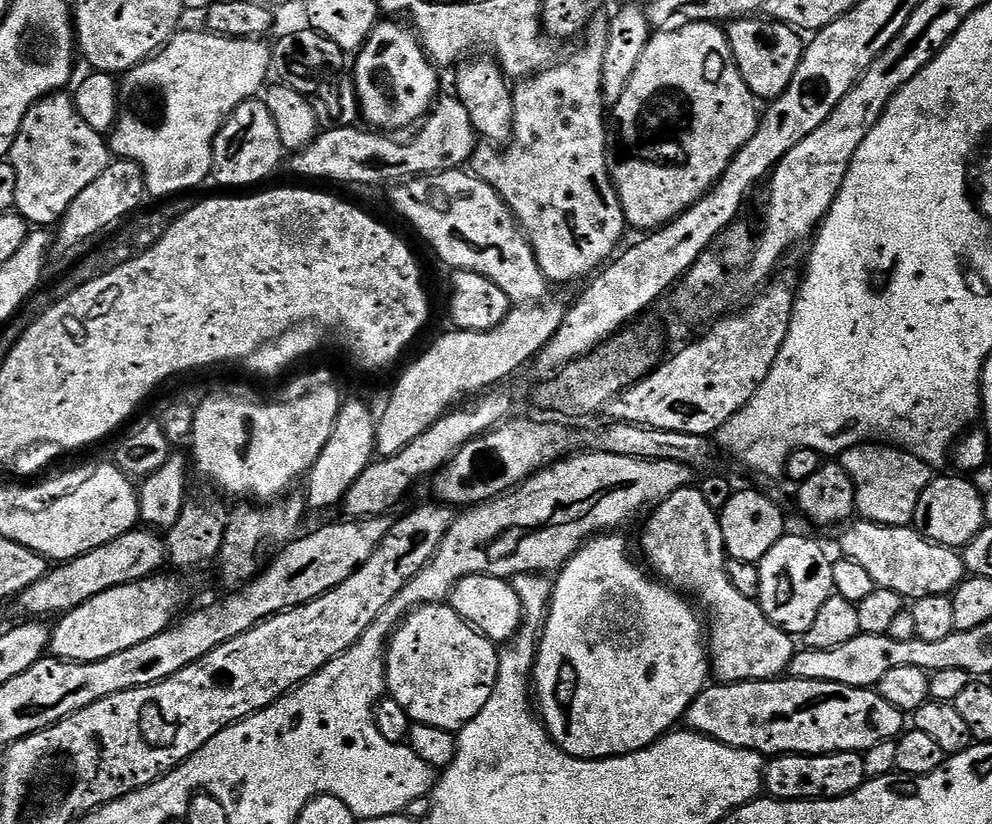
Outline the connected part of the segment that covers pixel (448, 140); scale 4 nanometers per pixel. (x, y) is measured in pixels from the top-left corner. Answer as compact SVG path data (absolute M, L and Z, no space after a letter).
M455 98L437 99L434 111L423 121L420 136L413 138L409 144L396 140L395 135L385 134L379 130L369 130L364 126L330 129L321 131L300 152L291 153L292 172L296 176L305 176L308 180L337 180L340 184L388 184L411 180L414 176L431 176L434 172L454 172L463 169L471 161L472 153L478 147L478 137L466 114L466 106Z

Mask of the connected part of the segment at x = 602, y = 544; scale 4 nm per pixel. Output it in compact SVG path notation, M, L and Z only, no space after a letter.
M601 534L591 537L568 559L567 564L559 569L552 585L548 621L544 624L544 633L540 636L540 646L536 650L536 666L530 673L531 679L534 681L534 700L538 705L538 715L544 722L544 728L563 752L577 756L579 760L605 760L611 756L625 756L631 752L648 748L660 737L667 736L683 721L694 698L698 698L698 694L704 691L710 680L706 624L701 613L675 588L668 587L667 583L661 582L655 575L645 571L643 567L640 569L632 561L631 554L628 553L627 538L620 535L624 534Z

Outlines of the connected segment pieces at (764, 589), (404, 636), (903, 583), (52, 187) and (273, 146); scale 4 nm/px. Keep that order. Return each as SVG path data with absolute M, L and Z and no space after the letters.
M785 534L770 551L760 559L760 608L766 614L774 626L778 626L783 632L787 632L793 638L803 637L806 630L810 630L810 625L814 623L814 618L818 615L818 610L822 610L822 605L828 601L836 591L834 586L834 570L832 565L833 557L828 557L824 553L824 548L816 540L811 540L808 536L792 536Z
M447 603L426 604L415 608L401 621L388 641L387 695L406 710L413 722L438 726L447 732L465 728L486 706L498 678L498 648L481 632L466 623Z
M860 518L849 523L841 532L844 532L840 536L843 559L853 560L858 562L858 566L863 566L870 578L874 578L876 587L894 590L894 594L909 601L949 595L965 579L963 555L955 548L933 544L915 527L895 528Z
M54 92L28 111L10 153L16 175L14 208L32 226L59 225L70 202L74 202L110 163L109 141L78 114L75 99L64 95L68 94Z
M253 98L242 102L238 110L224 123L212 147L212 176L228 190L244 190L247 184L264 180L280 164L282 149L278 138L278 126L270 118L263 99Z

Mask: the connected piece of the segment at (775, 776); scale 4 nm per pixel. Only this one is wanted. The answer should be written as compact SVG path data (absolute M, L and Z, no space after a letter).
M829 752L823 756L774 756L764 770L763 791L774 800L833 800L856 792L865 782L864 758L859 752Z

